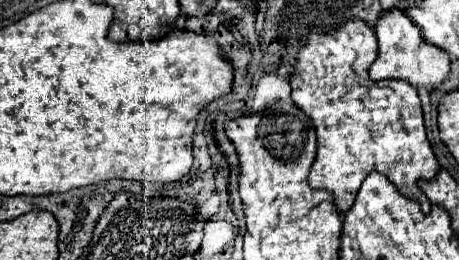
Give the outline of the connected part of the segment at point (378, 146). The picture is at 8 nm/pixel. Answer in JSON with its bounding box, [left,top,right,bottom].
[290,17,438,213]

